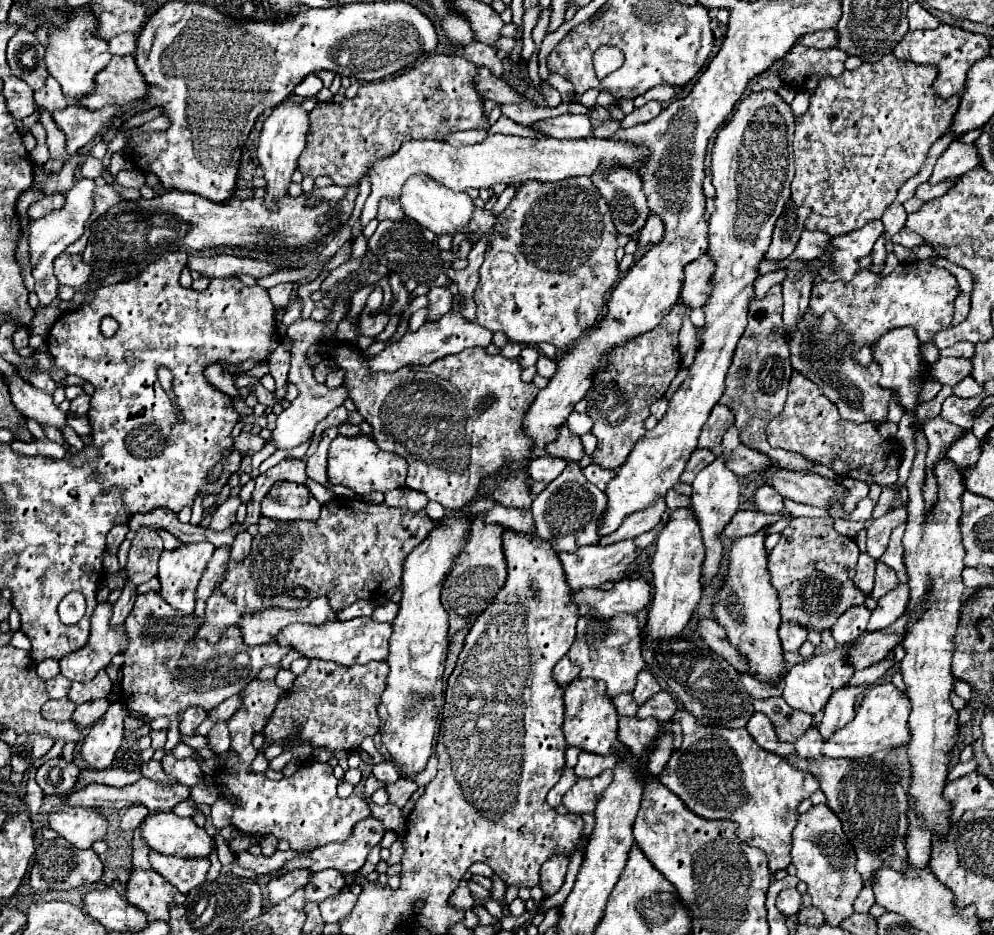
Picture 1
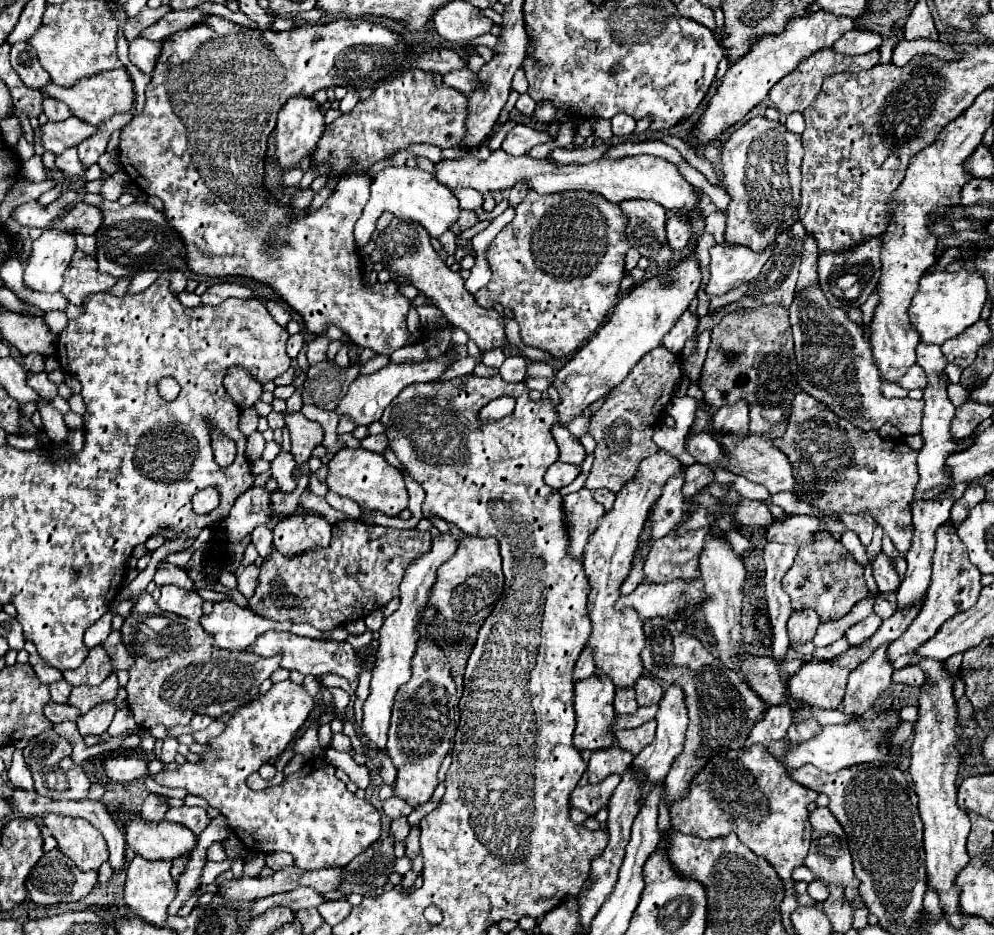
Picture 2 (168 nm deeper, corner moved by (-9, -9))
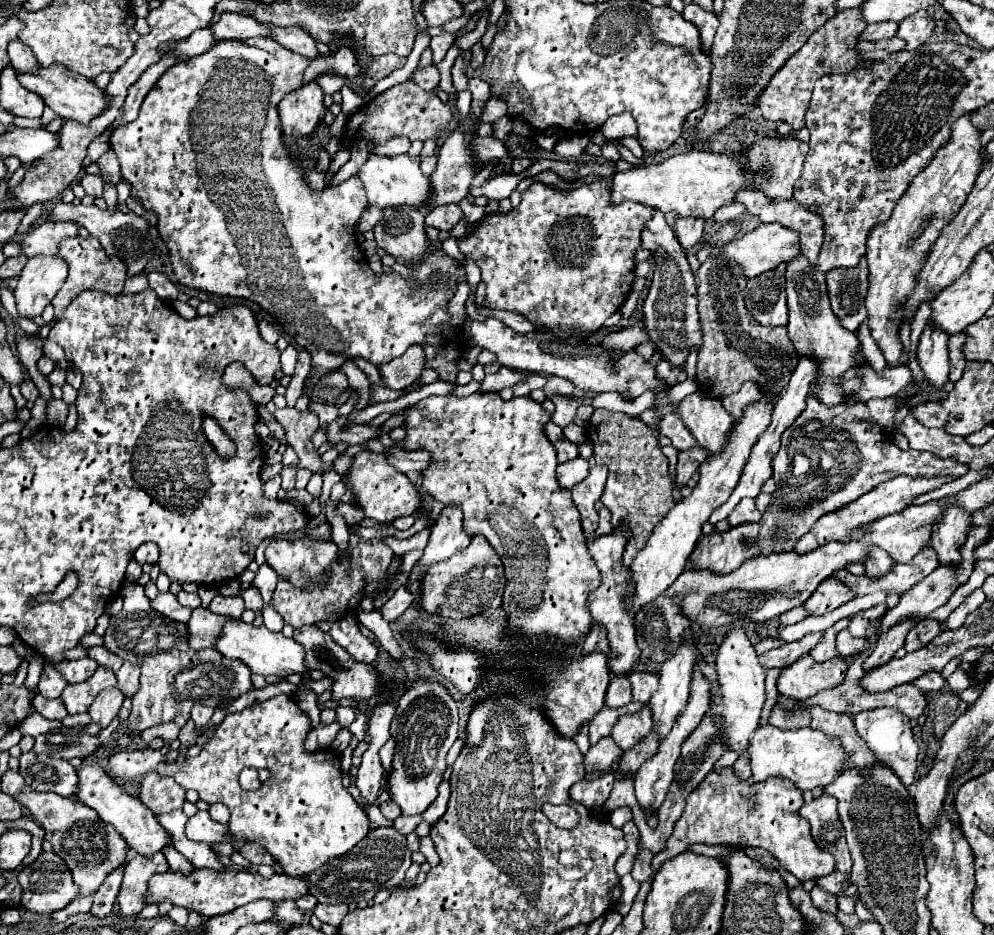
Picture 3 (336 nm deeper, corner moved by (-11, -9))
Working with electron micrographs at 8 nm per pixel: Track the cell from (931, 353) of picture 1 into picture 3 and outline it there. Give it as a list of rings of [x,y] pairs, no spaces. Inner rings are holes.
[[[931,323],[925,325],[919,347],[917,347],[917,357],[919,365],[927,377],[927,381],[935,387],[943,387],[949,379],[949,359],[947,359],[947,333],[943,329],[931,329]]]

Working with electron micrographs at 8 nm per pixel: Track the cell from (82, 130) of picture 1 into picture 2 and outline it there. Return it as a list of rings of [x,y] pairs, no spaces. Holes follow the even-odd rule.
[[[69,117],[67,121],[45,123],[45,125],[41,125],[41,131],[43,131],[45,149],[55,155],[61,155],[65,149],[77,147],[81,141],[91,137],[97,131],[97,127],[85,123],[77,117]]]

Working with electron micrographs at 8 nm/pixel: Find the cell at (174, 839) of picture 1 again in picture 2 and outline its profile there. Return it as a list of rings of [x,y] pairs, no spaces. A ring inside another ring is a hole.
[[[123,815],[127,845],[147,861],[173,861],[187,855],[197,845],[197,837],[181,825],[169,821],[149,823],[135,815]]]

